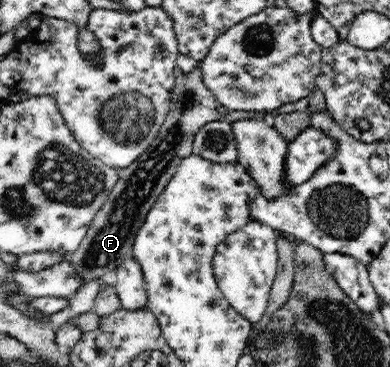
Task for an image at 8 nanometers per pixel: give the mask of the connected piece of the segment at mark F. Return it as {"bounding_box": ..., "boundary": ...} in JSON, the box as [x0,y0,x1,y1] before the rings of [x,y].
{"bounding_box":[67,64,308,283],"boundary":[[[199,64],[195,70],[176,78],[169,103],[170,108],[167,118],[161,124],[152,145],[129,166],[118,169],[119,180],[117,184],[109,193],[105,204],[95,214],[88,226],[83,242],[79,244],[79,248],[75,252],[71,252],[67,258],[71,265],[75,267],[75,271],[79,273],[83,283],[99,279],[103,274],[116,270],[127,257],[132,256],[132,244],[135,242],[135,236],[143,226],[149,210],[153,208],[153,204],[163,192],[165,185],[176,174],[180,162],[193,155],[192,146],[196,132],[202,126],[205,126],[205,123],[226,121],[230,124],[241,119],[263,119],[266,114],[276,117],[280,114],[307,111],[308,109],[308,100],[305,97],[297,100],[297,102],[283,104],[283,106],[271,112],[234,110],[227,115],[221,115],[217,111],[218,104],[215,101],[215,95],[203,83],[203,71],[201,71],[201,65]]]}

